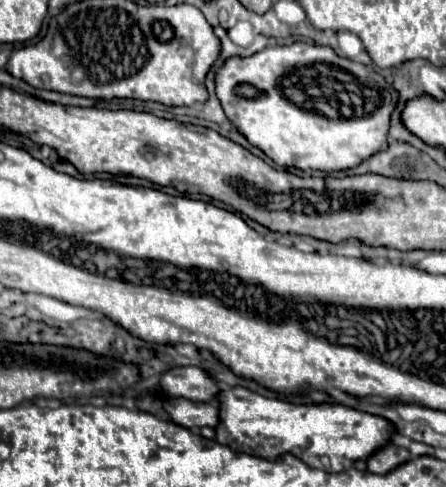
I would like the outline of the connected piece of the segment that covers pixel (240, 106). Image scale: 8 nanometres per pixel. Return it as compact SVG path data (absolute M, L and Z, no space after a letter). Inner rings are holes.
M295 41L291 45L275 45L275 47L265 47L263 51L255 53L255 55L249 55L249 57L229 57L223 67L215 73L215 93L217 93L217 99L221 101L221 107L227 115L227 119L231 121L231 125L243 135L247 137L247 141L251 145L255 145L257 149L261 149L269 159L273 159L277 165L281 167L295 167L295 169L301 169L301 171L307 171L307 169L313 169L313 171L343 171L343 169L351 169L355 165L359 165L363 159L371 157L375 151L381 151L383 147L387 147L387 129L389 129L389 115L395 107L395 101L397 101L397 91L375 71L371 71L369 67L361 65L361 63L355 63L351 59L345 59L345 57L339 57L335 55L335 51L331 47L323 47L323 45L309 45L309 43L303 43L303 41ZM241 83L247 83L251 87L255 87L261 95L257 99L245 99L245 97L239 97L235 95L235 87L241 85Z

